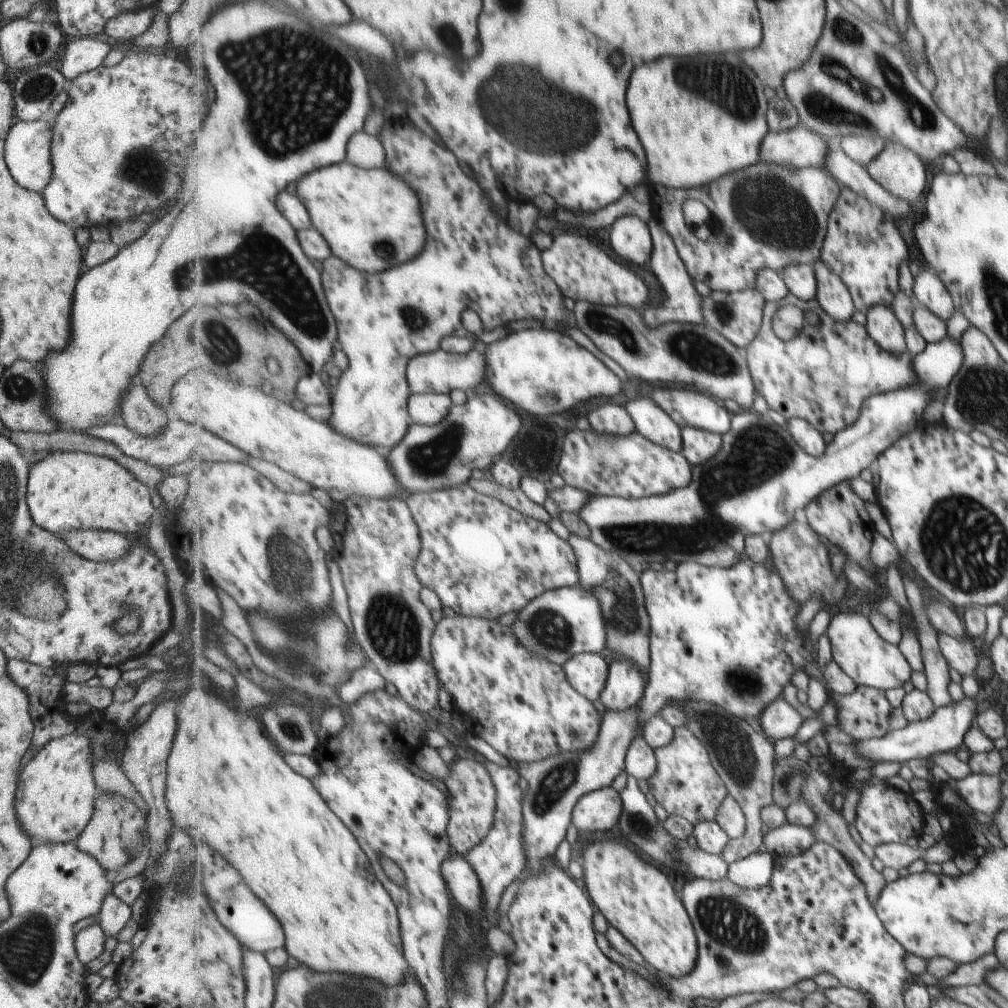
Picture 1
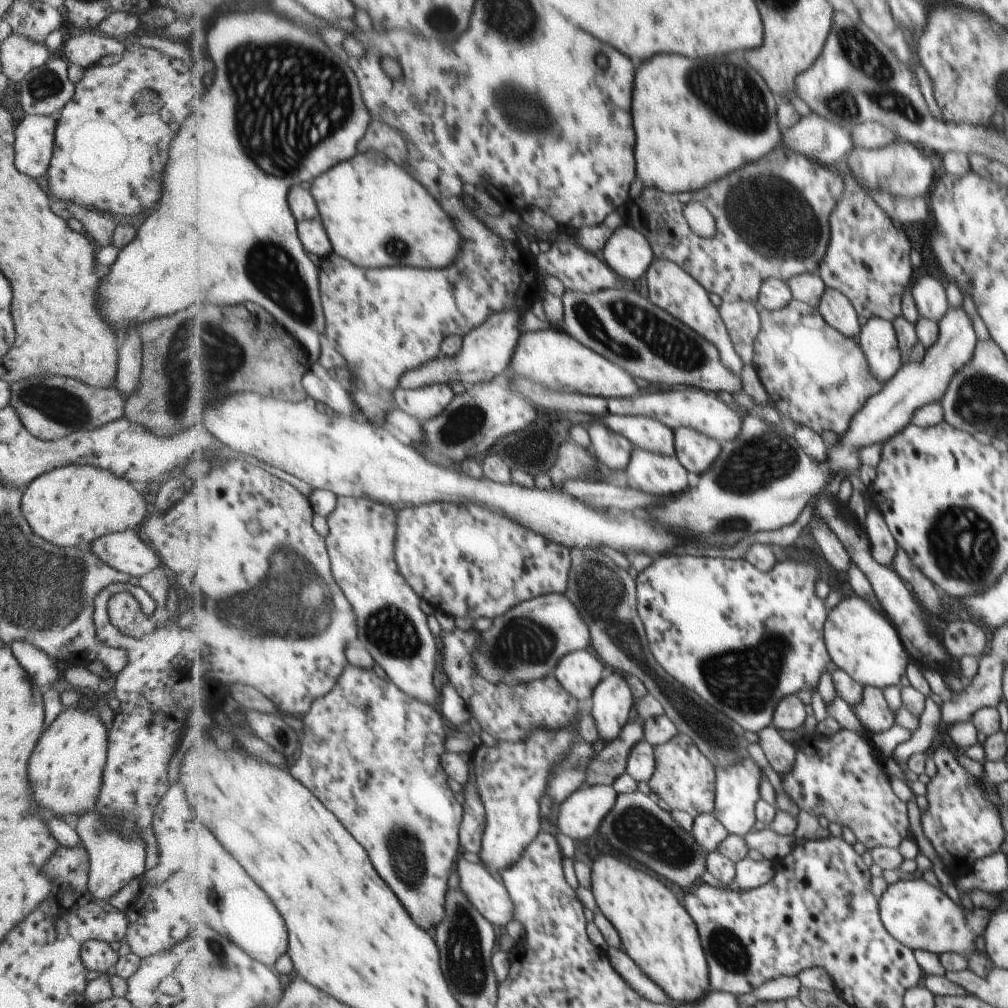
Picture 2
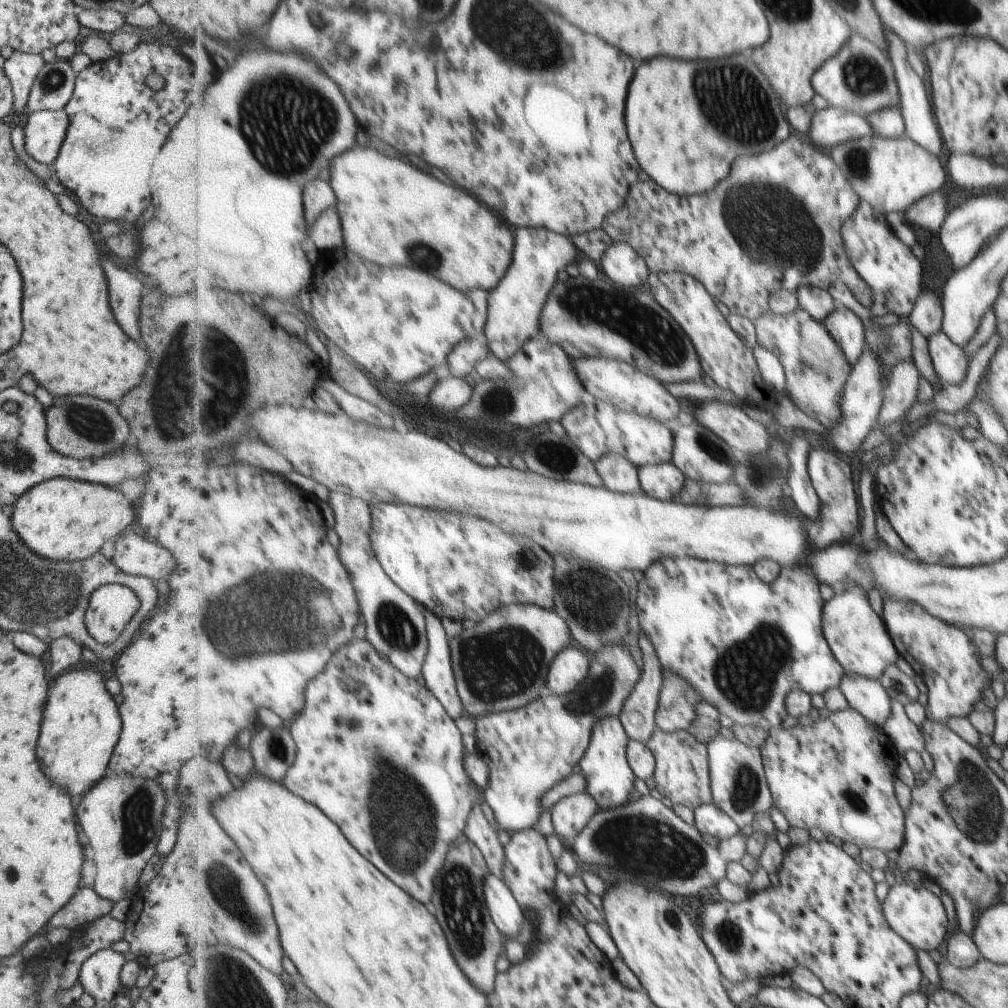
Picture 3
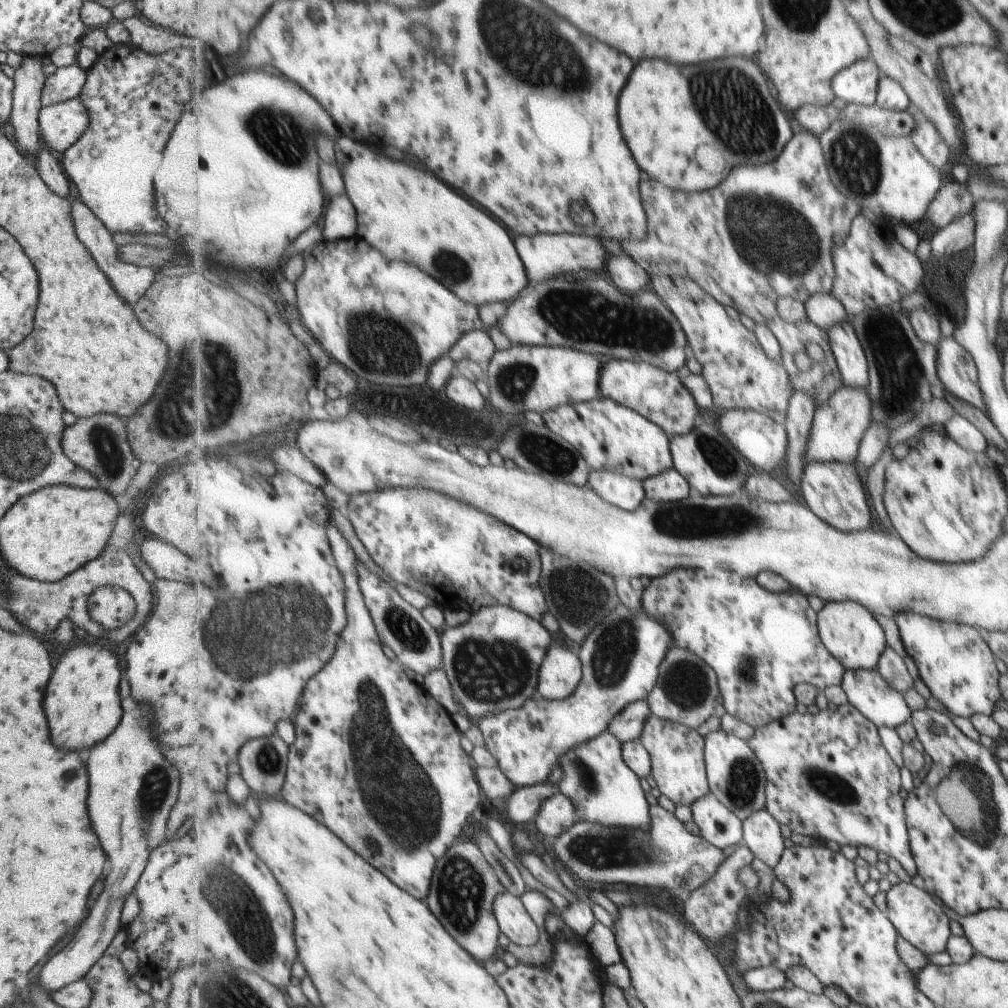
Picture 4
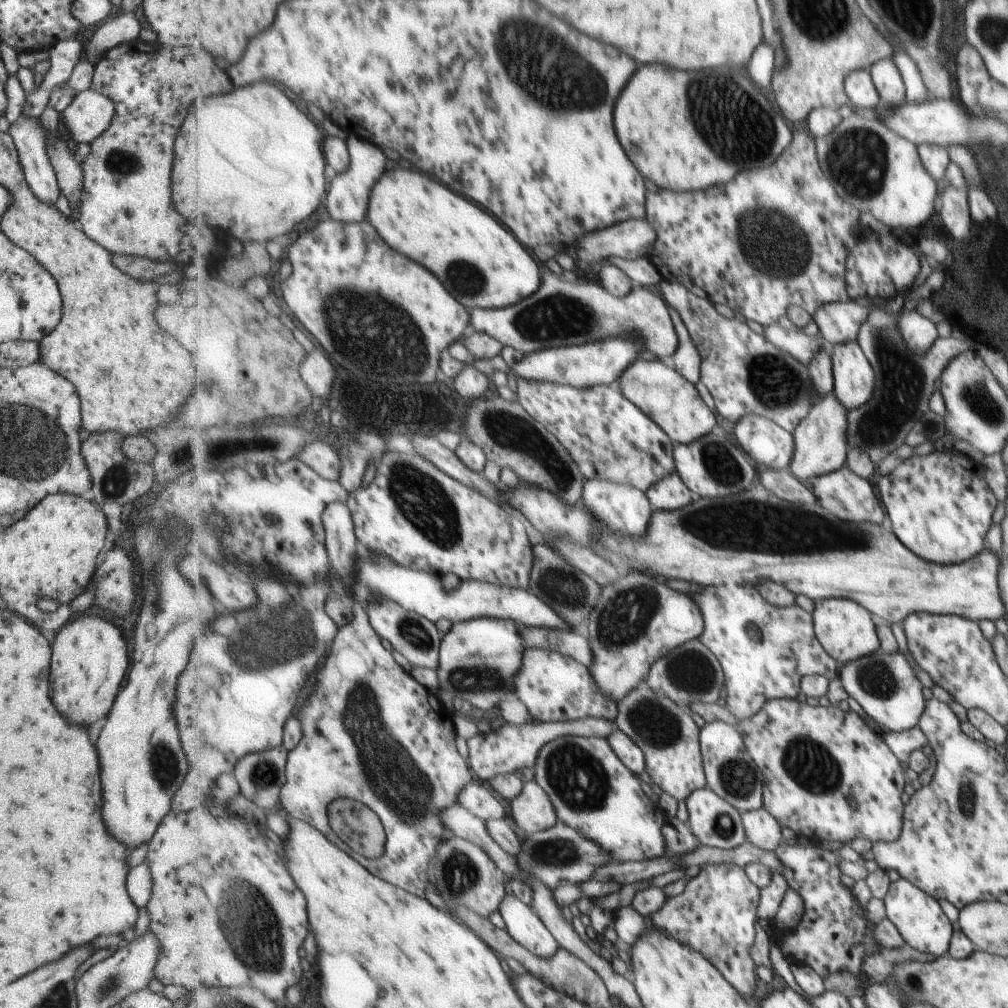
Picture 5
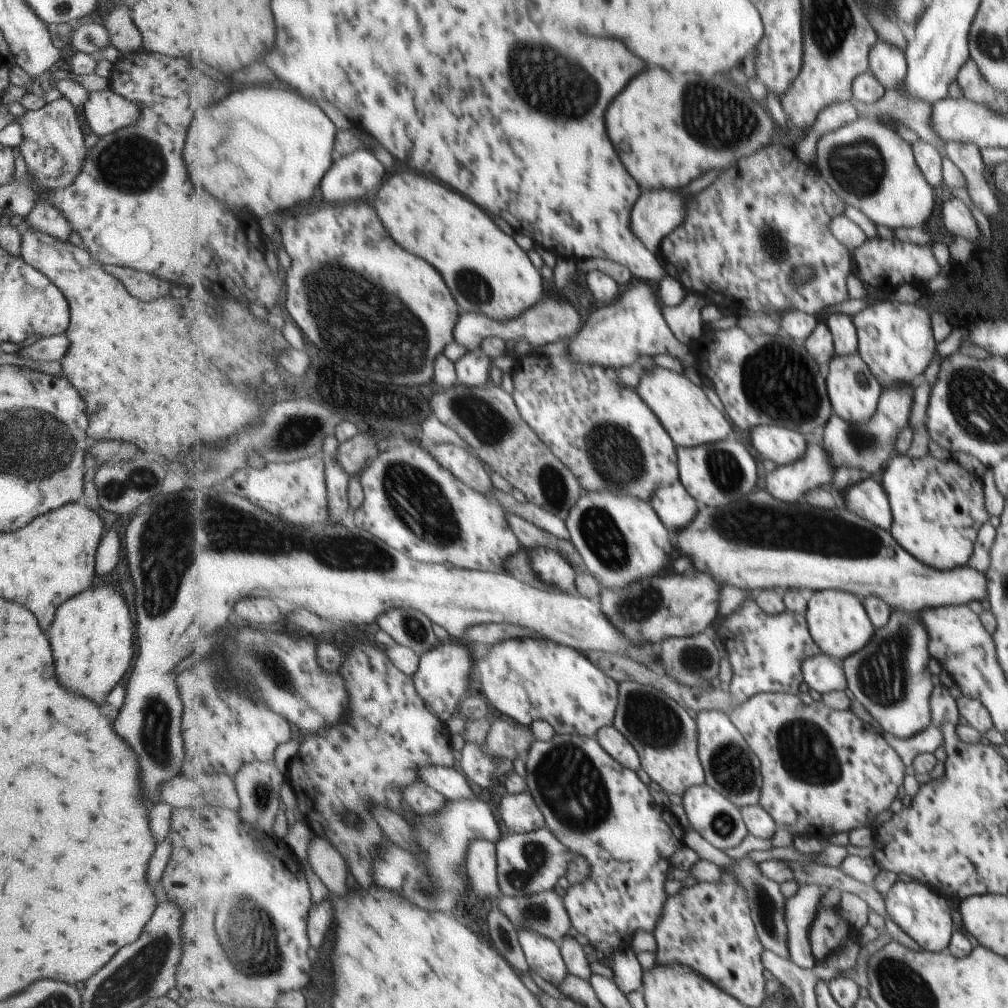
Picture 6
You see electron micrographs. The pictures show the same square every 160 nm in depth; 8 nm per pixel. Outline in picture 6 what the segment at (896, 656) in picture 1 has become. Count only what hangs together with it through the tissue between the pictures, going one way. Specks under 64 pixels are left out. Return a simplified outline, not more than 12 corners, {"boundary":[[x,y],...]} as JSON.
{"boundary":[[813,592],[806,618],[822,652],[842,661],[873,626],[857,595]]}

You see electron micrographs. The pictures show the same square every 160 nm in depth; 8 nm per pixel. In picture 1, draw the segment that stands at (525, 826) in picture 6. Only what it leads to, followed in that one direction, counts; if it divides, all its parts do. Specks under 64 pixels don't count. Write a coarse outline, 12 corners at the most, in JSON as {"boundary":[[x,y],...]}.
{"boundary":[[614,786],[586,794],[572,822],[583,832],[619,826],[624,800]]}

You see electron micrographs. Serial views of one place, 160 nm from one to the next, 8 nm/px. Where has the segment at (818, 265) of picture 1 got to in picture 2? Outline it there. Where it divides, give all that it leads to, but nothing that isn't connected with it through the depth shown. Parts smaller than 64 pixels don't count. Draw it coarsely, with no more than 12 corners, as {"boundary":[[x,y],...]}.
{"boundary":[[827,287],[819,309],[833,328],[857,339],[857,309]]}

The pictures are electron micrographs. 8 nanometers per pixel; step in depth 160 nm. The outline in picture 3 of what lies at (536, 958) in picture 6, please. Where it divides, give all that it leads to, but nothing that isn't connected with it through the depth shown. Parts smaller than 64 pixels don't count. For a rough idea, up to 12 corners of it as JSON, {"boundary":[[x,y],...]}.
{"boundary":[[489,873],[484,895],[497,928],[517,936],[527,916],[507,883]]}

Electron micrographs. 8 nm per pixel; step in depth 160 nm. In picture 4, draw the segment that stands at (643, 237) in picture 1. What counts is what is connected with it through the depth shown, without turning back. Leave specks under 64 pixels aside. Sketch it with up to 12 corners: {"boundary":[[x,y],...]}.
{"boundary":[[629,253],[610,255],[606,271],[638,295],[651,275]]}

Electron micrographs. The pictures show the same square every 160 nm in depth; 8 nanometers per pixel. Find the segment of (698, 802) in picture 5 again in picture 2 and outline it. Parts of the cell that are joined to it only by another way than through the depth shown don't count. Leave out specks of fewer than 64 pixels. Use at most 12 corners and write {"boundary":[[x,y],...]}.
{"boundary":[[715,814],[693,820],[694,839],[715,853],[731,836]]}

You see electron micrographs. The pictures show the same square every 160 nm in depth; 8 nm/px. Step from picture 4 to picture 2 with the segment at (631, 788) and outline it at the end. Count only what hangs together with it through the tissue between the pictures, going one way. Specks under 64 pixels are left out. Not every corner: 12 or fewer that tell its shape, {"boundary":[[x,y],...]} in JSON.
{"boundary":[[613,670],[597,686],[592,711],[599,738],[620,737],[631,718],[627,674]]}

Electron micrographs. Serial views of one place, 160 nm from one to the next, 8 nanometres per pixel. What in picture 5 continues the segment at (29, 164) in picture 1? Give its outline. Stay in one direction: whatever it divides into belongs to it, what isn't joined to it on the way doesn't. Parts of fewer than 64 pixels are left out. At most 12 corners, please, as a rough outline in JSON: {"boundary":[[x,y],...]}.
{"boundary":[[89,88],[58,114],[73,144],[89,144],[113,116]]}

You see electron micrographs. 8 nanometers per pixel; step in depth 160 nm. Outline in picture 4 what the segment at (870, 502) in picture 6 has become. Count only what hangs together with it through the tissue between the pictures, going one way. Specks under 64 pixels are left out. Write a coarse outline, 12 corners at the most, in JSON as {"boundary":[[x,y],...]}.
{"boundary":[[854,463],[806,464],[802,495],[833,528],[869,520]]}

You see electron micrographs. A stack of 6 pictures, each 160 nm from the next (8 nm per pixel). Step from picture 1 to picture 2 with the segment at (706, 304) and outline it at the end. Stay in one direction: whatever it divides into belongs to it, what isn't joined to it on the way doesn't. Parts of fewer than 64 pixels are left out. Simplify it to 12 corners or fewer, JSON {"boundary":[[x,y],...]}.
{"boundary":[[757,301],[723,302],[719,312],[737,354],[754,364],[761,332]]}

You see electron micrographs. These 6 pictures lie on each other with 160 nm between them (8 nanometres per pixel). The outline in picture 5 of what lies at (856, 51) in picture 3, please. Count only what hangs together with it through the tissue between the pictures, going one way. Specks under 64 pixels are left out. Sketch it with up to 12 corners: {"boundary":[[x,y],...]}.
{"boundary":[[868,69],[849,73],[844,87],[851,104],[880,103]]}

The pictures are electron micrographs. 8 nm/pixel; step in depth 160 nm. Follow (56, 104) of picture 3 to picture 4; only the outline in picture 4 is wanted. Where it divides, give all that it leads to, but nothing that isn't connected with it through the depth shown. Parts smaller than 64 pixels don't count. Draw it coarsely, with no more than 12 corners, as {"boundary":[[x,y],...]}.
{"boundary":[[76,62],[44,78],[40,106],[75,99],[86,79]]}

